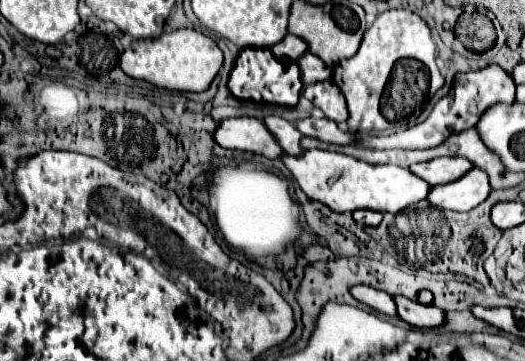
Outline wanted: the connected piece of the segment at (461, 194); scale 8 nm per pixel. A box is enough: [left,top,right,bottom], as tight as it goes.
[427,167,491,211]

